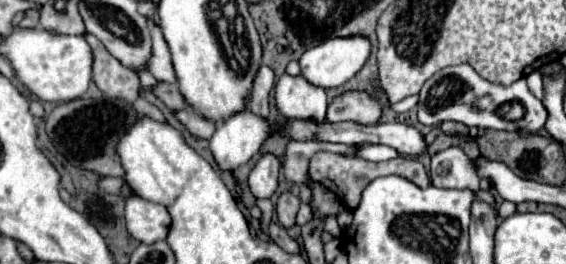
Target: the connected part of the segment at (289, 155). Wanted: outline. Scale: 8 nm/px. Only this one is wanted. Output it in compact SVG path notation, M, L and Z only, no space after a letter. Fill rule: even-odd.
M288 142L284 154L284 172L286 178L292 180L294 184L300 186L300 199L307 204L310 202L310 188L306 186L308 182L308 160L314 152L328 150L328 152L338 152L344 156L356 156L354 146L344 146L344 144L326 144L326 142Z

